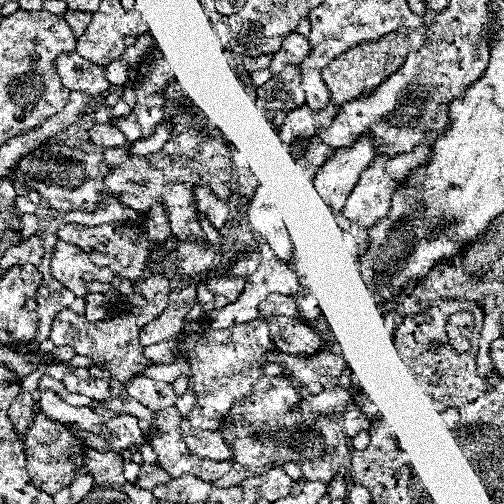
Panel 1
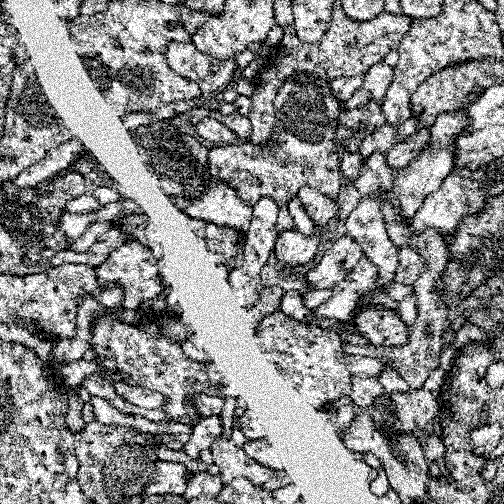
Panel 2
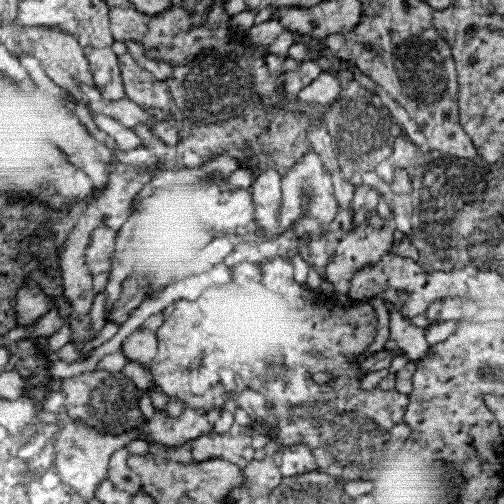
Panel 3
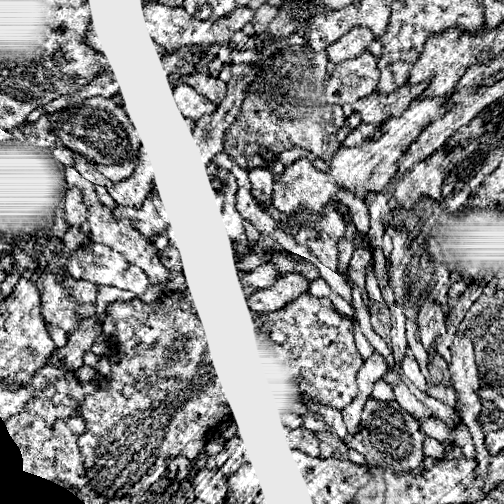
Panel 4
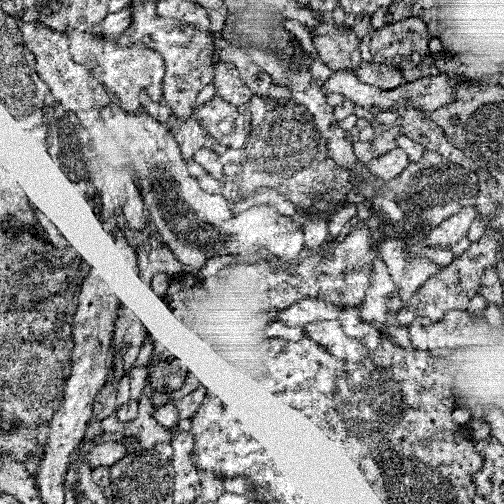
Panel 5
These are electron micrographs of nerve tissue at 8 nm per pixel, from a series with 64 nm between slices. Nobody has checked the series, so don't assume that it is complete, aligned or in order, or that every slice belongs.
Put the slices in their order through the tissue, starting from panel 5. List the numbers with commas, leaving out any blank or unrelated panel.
5, 4, 3, 2, 1

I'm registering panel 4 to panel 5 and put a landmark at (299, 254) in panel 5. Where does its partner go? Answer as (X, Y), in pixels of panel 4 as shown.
(275, 197)

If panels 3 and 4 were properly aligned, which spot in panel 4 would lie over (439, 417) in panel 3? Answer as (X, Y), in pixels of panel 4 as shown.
(55, 432)

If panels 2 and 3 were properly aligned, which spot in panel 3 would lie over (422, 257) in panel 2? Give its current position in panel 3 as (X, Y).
(94, 244)

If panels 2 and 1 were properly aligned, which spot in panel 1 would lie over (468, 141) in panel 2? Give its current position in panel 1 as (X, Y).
(396, 111)

